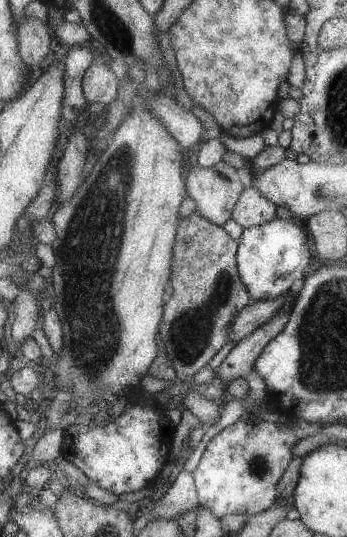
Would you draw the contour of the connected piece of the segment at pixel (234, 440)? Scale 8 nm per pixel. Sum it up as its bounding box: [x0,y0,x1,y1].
[195,418,325,520]

